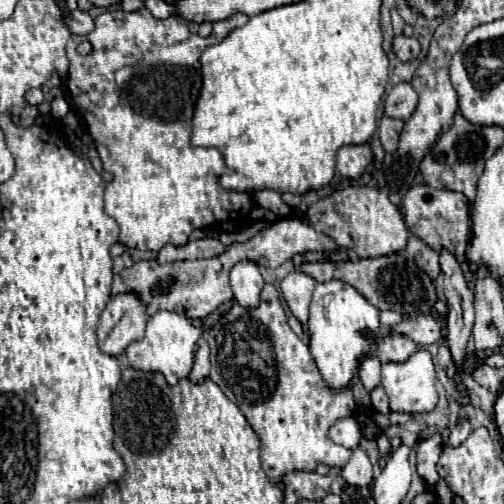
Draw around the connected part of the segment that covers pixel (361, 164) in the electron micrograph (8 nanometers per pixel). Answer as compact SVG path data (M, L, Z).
M370 144L342 146L336 154L336 168L344 178L360 178L370 162L372 162Z

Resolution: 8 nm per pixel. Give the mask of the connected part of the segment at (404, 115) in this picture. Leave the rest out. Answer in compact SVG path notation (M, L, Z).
M396 84L384 102L384 114L398 120L408 120L416 108L416 92L410 84Z

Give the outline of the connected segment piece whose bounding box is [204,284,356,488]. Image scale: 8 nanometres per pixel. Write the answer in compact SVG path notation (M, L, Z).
M266 284L260 296L260 304L256 308L242 308L236 300L232 308L214 324L210 330L204 332L204 340L208 340L210 346L210 380L222 388L222 392L238 404L238 408L244 412L246 420L258 434L262 446L260 446L260 458L262 468L268 474L272 482L276 482L282 488L282 476L292 470L314 470L320 462L330 468L344 468L350 460L350 450L334 444L326 434L328 428L344 416L352 416L356 410L356 402L352 396L352 388L328 388L324 384L324 378L320 372L316 372L316 364L310 356L308 344L304 344L288 326L286 312L280 302L280 294L274 288L274 284Z

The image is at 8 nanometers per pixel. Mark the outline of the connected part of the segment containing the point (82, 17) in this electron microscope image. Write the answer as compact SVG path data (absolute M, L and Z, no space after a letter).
M78 8L72 10L72 12L68 12L64 16L64 22L68 24L68 30L72 34L88 34L94 28L94 20L90 18L90 14L88 12L82 12Z

